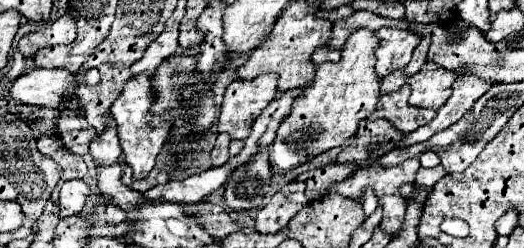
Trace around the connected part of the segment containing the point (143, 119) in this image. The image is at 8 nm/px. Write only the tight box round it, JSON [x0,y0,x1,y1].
[112,75,170,179]

